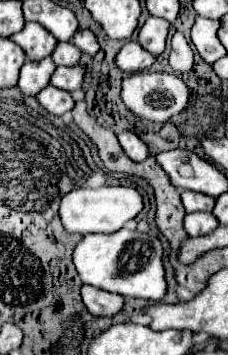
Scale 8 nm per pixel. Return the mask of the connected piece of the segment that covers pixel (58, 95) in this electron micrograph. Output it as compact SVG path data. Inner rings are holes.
M53 85L45 87L39 95L37 95L37 101L53 115L63 115L67 111L71 111L75 107L75 101L73 101L73 95L65 89L57 89Z

